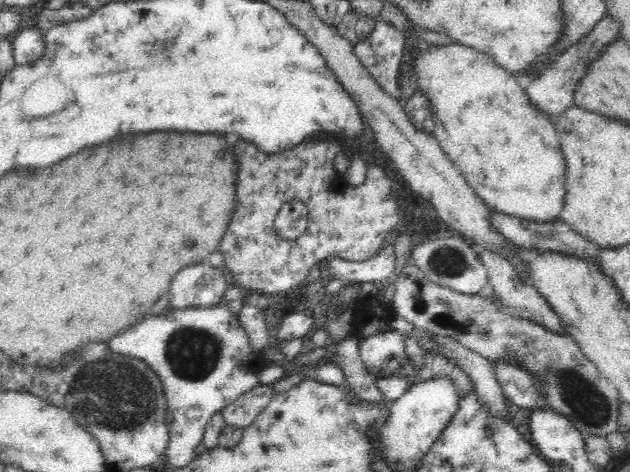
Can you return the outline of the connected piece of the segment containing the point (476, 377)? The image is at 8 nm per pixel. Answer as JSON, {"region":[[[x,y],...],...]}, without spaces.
{"region":[[[438,335],[436,342],[439,350],[449,354],[450,358],[454,358],[456,364],[460,364],[463,368],[470,381],[477,387],[479,401],[489,409],[489,413],[495,417],[510,419],[507,417],[509,410],[505,406],[505,396],[495,377],[493,365],[483,356],[470,351],[451,337]]]}

